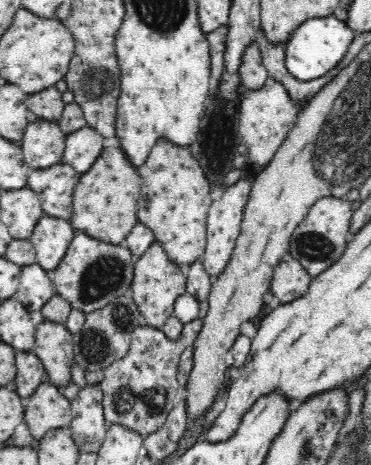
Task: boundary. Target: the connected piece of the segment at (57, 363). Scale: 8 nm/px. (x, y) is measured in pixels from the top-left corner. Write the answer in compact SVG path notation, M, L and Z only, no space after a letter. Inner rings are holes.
M38 318L34 350L44 365L47 380L59 388L72 381L74 350L72 332L61 323Z

